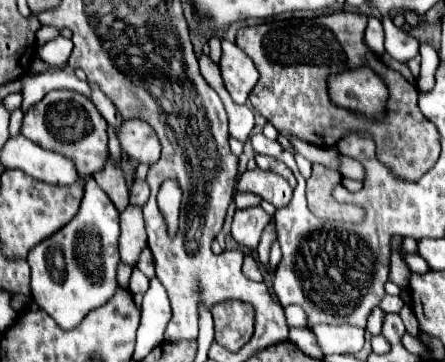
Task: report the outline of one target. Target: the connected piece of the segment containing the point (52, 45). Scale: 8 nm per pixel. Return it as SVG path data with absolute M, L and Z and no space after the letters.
M55 37L51 41L47 41L45 45L41 45L37 49L37 53L41 55L41 59L49 65L55 65L55 67L63 67L67 57L71 54L73 49L73 41L71 39L65 39L65 37Z

